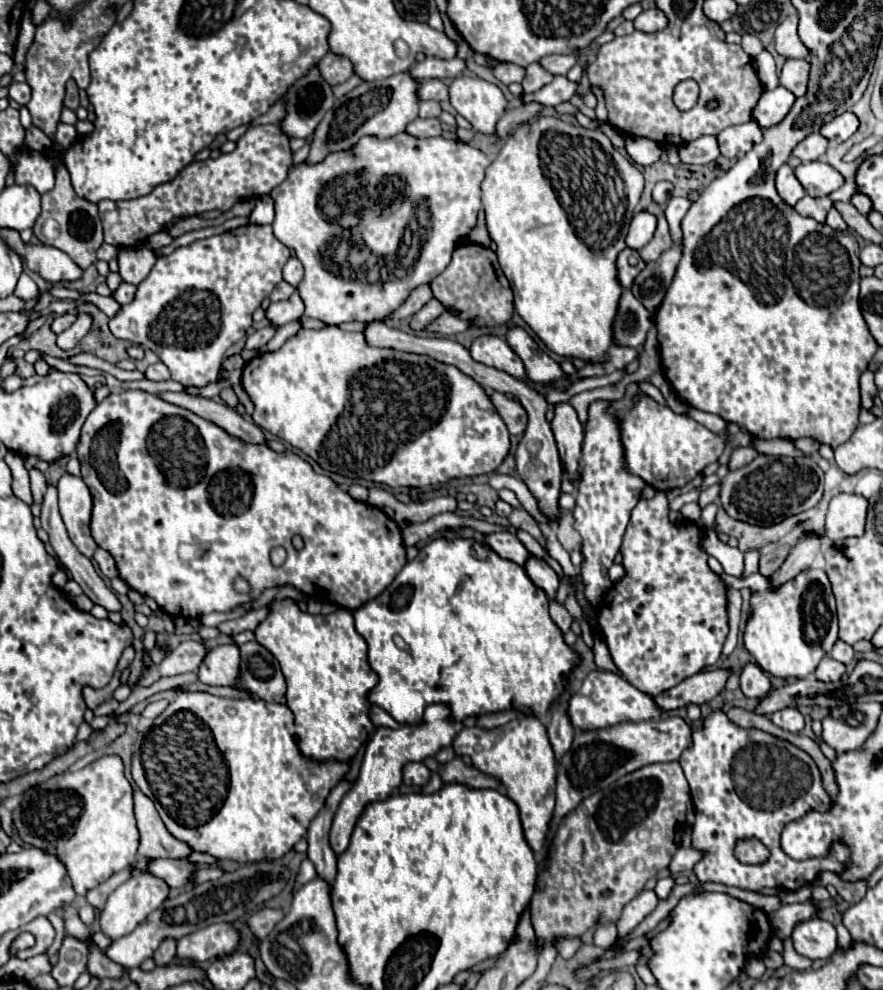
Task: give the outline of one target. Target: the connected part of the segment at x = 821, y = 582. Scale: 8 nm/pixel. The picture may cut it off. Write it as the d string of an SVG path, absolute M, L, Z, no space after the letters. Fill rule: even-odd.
M811 568L783 584L779 590L771 590L769 580L759 572L745 579L732 580L725 572L720 576L727 587L732 587L733 583L733 588L747 587L753 592L751 618L745 628L745 648L757 660L761 670L777 678L805 678L813 674L821 658L831 652L837 640L835 598L827 574Z

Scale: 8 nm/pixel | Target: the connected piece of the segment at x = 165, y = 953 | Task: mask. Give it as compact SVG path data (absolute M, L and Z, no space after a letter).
M163 940L161 946L155 950L153 954L153 960L157 966L169 966L175 958L175 940Z

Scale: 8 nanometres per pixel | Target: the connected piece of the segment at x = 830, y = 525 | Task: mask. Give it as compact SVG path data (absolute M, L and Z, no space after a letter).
M837 494L827 510L825 532L829 540L861 536L865 528L867 498L859 494Z

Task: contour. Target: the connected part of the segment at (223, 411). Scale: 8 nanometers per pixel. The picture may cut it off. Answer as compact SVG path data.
M163 392L161 398L165 402L187 408L187 410L195 412L197 416L217 424L233 438L241 438L243 442L249 442L249 444L265 444L267 442L263 430L257 424L247 422L243 416L239 416L233 408L229 408L223 402L215 402L211 398L195 398L195 396L183 394L183 392Z

